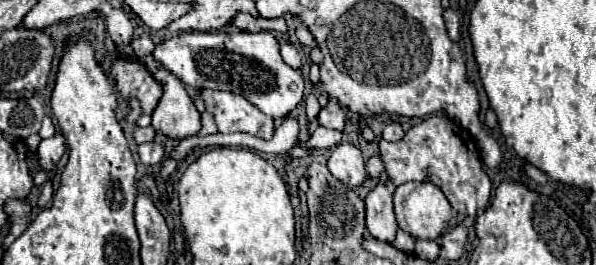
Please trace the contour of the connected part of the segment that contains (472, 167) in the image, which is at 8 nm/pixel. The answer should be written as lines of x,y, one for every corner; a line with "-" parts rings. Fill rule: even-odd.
434,114
422,120
420,124
412,126
402,140
398,142
380,140
378,146
388,178
394,186
400,186
410,180
432,182
444,192
444,196
448,198
448,202
452,204
452,208
458,212
460,218
468,218
468,216
474,218
480,208
488,206
492,184
480,162
478,146
470,136
470,132
460,128
446,114
-
462,138
466,138
466,142

